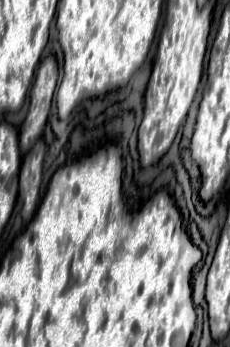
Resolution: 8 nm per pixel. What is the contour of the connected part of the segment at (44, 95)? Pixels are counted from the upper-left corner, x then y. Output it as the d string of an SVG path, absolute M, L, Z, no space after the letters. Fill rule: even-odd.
M50 55L40 63L36 77L34 77L34 83L32 83L32 89L30 89L28 115L26 115L26 121L20 129L22 153L28 153L30 147L42 137L42 131L44 131L44 125L46 125L46 119L50 113L56 83L58 83L58 65L56 65L56 59Z

